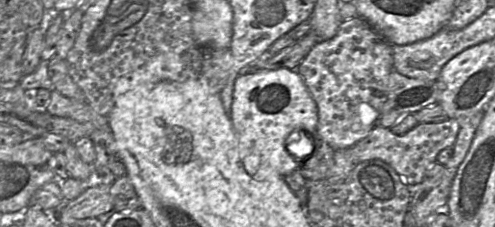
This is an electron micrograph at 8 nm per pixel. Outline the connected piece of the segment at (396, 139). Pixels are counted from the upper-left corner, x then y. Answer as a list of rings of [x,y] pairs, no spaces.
[[[447,119],[440,123],[418,123],[404,135],[395,135],[389,128],[376,126],[368,136],[352,147],[352,160],[355,164],[381,160],[390,165],[408,186],[415,186],[426,178],[426,171],[437,162],[438,154],[454,146],[459,130],[457,119]]]

